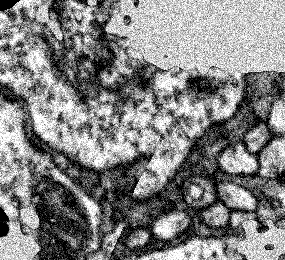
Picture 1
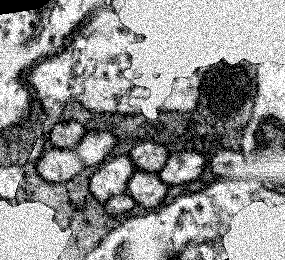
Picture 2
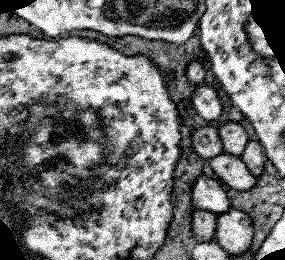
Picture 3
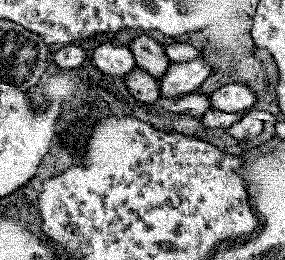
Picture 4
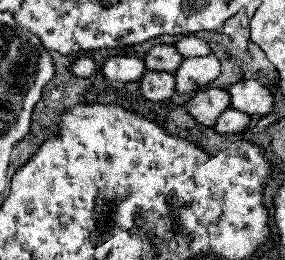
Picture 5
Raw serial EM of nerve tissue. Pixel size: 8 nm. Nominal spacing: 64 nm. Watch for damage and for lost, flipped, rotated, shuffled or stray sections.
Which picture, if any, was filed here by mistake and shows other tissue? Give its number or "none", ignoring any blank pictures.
none

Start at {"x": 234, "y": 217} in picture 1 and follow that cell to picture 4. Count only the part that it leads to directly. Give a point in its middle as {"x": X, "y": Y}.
{"x": 178, "y": 53}

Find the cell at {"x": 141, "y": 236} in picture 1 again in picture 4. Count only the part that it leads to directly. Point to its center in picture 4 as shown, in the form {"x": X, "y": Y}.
{"x": 71, "y": 57}

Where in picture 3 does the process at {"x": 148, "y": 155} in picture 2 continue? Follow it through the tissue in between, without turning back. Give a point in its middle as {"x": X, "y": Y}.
{"x": 210, "y": 151}

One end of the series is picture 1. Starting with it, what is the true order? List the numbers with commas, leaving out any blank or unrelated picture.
1, 3, 5, 4, 2

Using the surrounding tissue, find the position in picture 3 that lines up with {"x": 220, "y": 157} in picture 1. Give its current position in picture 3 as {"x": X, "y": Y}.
{"x": 201, "y": 188}

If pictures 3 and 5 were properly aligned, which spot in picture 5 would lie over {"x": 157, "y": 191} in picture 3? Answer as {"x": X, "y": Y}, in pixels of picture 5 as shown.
{"x": 188, "y": 152}

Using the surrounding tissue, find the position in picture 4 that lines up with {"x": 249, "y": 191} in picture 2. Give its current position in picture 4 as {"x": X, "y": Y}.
{"x": 50, "y": 33}

